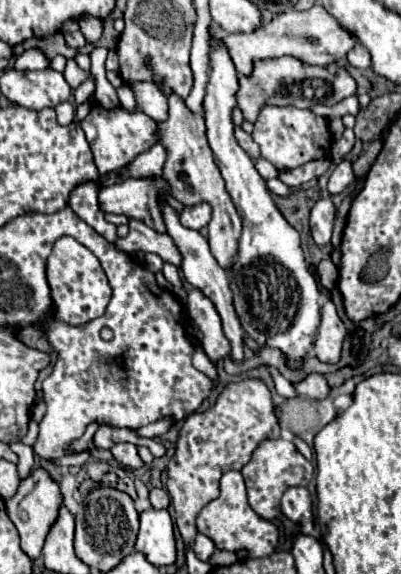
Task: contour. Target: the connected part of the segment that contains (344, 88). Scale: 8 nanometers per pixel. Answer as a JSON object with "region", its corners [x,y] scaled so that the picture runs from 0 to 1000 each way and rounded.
{"region":[[[698,99],[698,103],[668,103],[668,106],[638,106],[633,110],[628,134],[603,134],[594,141],[594,186],[608,197],[608,207],[633,214],[648,190],[658,183],[738,183],[748,190],[768,190],[773,183],[838,183],[853,172],[888,162],[888,138],[848,117],[843,127],[823,127],[813,117],[763,117],[733,99]]]}

